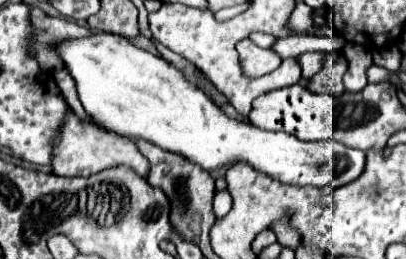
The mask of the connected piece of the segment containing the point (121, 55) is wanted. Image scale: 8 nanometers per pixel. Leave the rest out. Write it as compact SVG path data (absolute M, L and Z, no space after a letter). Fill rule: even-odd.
M93 33L83 39L65 39L55 45L59 59L63 61L67 73L75 81L75 89L79 101L89 115L91 121L103 125L109 131L119 131L131 139L147 139L165 151L175 151L193 163L201 165L205 171L225 169L237 161L245 161L261 173L287 183L287 185L313 185L313 187L341 187L355 181L365 169L365 153L355 151L331 141L299 141L293 135L281 131L265 131L251 123L241 123L237 119L229 119L203 91L195 89L181 71L177 71L171 63L161 59L159 55L147 53L127 41L121 35L113 33Z

